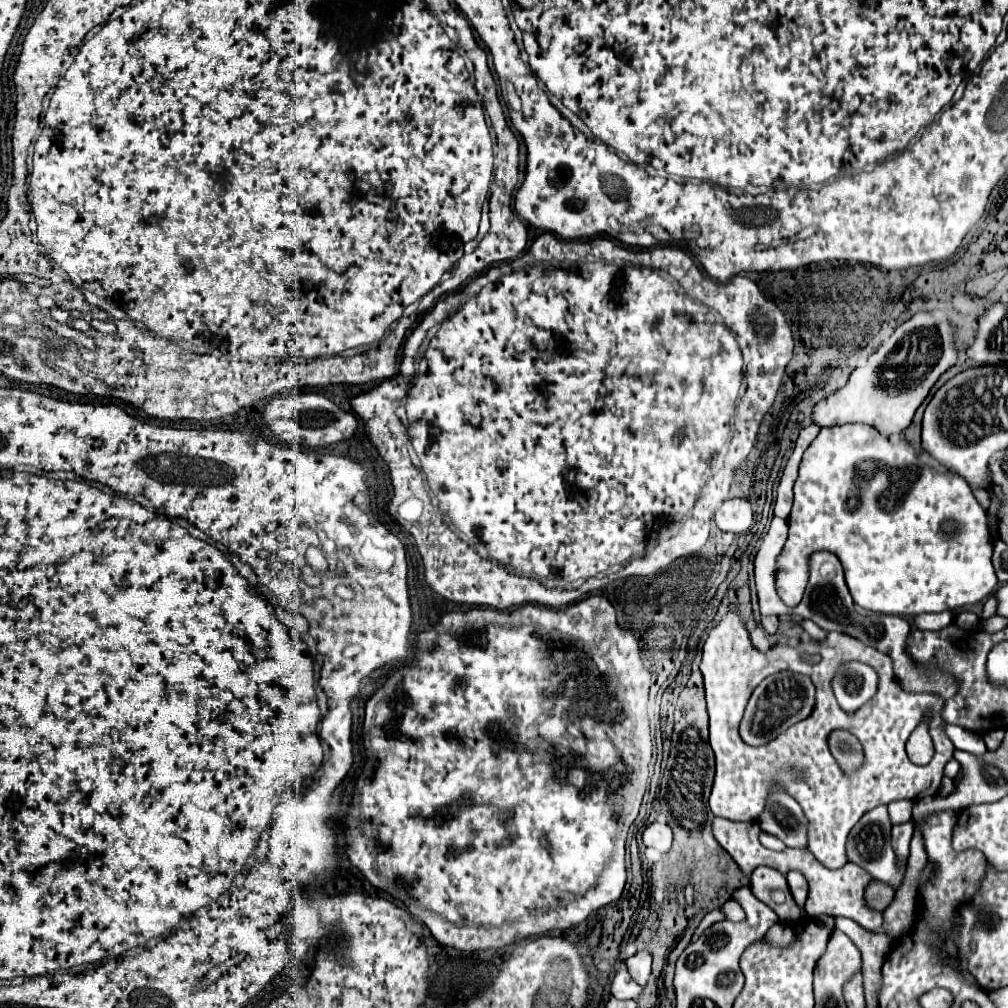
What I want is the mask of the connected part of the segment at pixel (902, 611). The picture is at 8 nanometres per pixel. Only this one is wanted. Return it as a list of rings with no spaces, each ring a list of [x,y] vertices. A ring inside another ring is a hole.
[[[842,424],[842,426],[822,428],[820,434],[816,436],[816,440],[808,446],[808,450],[802,456],[800,472],[798,472],[794,490],[796,490],[794,508],[792,508],[792,514],[788,518],[790,534],[788,534],[788,540],[784,544],[782,554],[778,558],[778,578],[776,578],[778,594],[780,594],[782,602],[790,608],[798,606],[803,598],[806,582],[808,582],[808,556],[812,552],[818,552],[818,550],[828,550],[828,552],[838,556],[838,560],[842,562],[842,568],[844,568],[844,574],[846,574],[846,584],[850,588],[850,594],[852,594],[854,602],[858,606],[862,606],[864,610],[872,610],[872,612],[880,612],[880,614],[916,616],[916,614],[924,614],[924,612],[956,610],[956,608],[980,602],[982,598],[990,596],[994,592],[996,584],[998,584],[998,578],[996,578],[992,562],[990,562],[990,558],[992,558],[992,534],[988,530],[988,512],[972,496],[972,490],[970,490],[970,486],[966,484],[964,478],[960,478],[954,472],[938,472],[930,466],[922,466],[918,462],[918,456],[914,454],[914,446],[900,436],[884,436],[882,432],[876,432],[876,428],[870,426],[870,424]],[[944,522],[954,522],[958,526],[958,530],[952,532],[952,534],[944,532],[942,530]]]

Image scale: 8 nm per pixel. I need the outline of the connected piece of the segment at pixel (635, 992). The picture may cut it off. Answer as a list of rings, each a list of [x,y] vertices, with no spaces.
[[[622,964],[618,966],[618,970],[616,970],[614,978],[612,978],[610,988],[612,988],[612,996],[618,998],[618,1000],[640,1000],[640,994],[644,990],[640,984],[636,984],[630,978],[626,966],[622,966]]]

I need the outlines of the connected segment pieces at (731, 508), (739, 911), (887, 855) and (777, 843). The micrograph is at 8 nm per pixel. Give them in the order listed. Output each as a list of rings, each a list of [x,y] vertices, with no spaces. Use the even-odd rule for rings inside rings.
[[[732,498],[732,500],[726,500],[714,520],[716,520],[716,526],[722,530],[722,532],[734,532],[734,534],[742,534],[750,528],[752,524],[752,508],[750,508],[750,502],[744,500],[744,498]]]
[[[728,900],[724,906],[722,906],[724,914],[728,920],[742,920],[744,918],[744,908],[740,904],[736,904],[736,900]]]
[[[878,806],[866,812],[848,836],[848,860],[866,868],[876,880],[892,888],[900,888],[906,878],[906,868],[898,868],[896,852],[892,850],[892,844],[890,844],[890,830],[892,830],[892,822],[890,822],[886,806]]]
[[[762,832],[760,834],[760,842],[762,842],[762,846],[764,848],[768,848],[768,850],[786,850],[786,846],[782,840],[778,840],[776,836],[772,836],[772,834],[766,834],[766,832]]]

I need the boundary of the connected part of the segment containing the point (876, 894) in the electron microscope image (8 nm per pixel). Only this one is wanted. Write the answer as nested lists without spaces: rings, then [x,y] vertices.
[[[874,882],[874,884],[868,888],[866,896],[868,896],[868,904],[872,904],[872,908],[882,908],[882,910],[884,910],[884,908],[888,908],[888,904],[892,902],[894,892],[892,892],[892,888],[888,888],[888,886],[880,884],[880,882]]]

